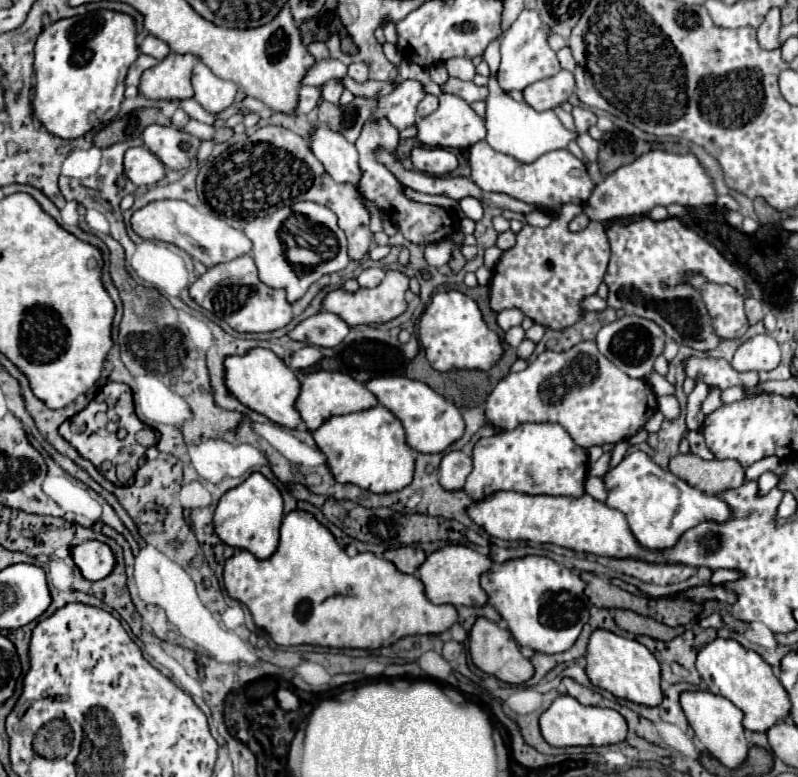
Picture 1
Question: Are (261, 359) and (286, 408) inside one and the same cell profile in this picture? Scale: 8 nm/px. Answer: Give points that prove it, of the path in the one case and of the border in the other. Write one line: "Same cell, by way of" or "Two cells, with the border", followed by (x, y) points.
Same cell, by way of (273, 402)

